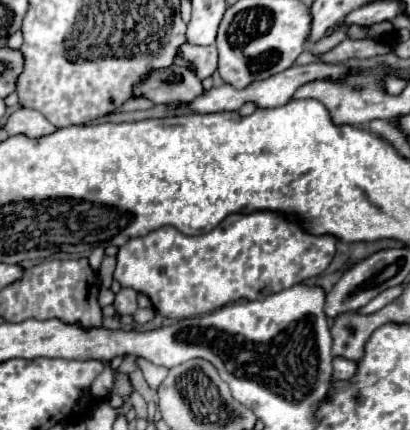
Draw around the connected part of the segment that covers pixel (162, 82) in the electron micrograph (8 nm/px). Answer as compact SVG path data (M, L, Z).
M169 66L165 70L155 70L135 88L135 96L153 100L155 104L171 102L191 102L203 94L201 80L187 68Z

